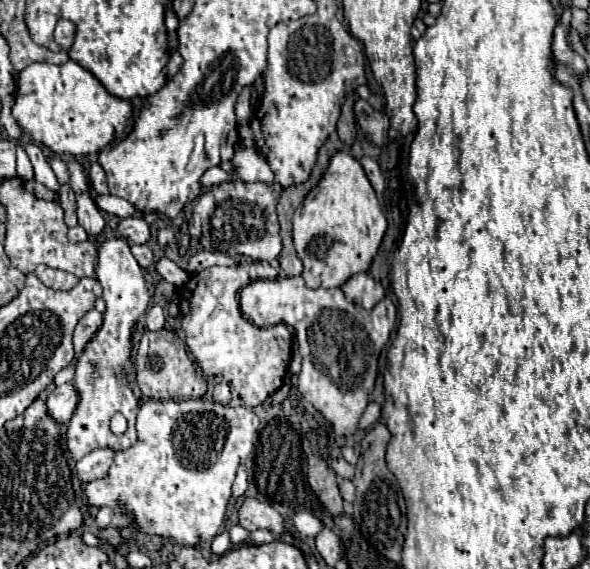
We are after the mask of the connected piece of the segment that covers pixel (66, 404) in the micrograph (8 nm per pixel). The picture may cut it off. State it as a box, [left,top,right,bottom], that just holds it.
[45,383,77,425]

